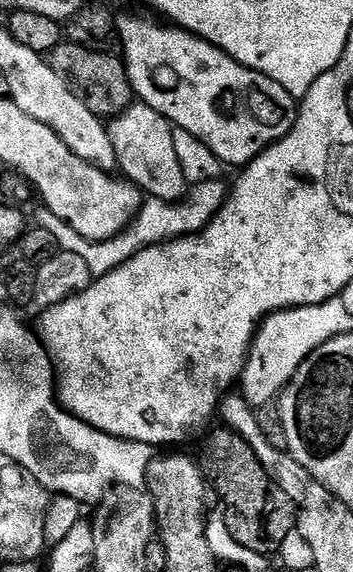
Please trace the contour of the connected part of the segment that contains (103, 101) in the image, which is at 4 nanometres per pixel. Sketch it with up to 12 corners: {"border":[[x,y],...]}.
{"border":[[64,40],[46,60],[101,120],[134,101],[116,54]]}

